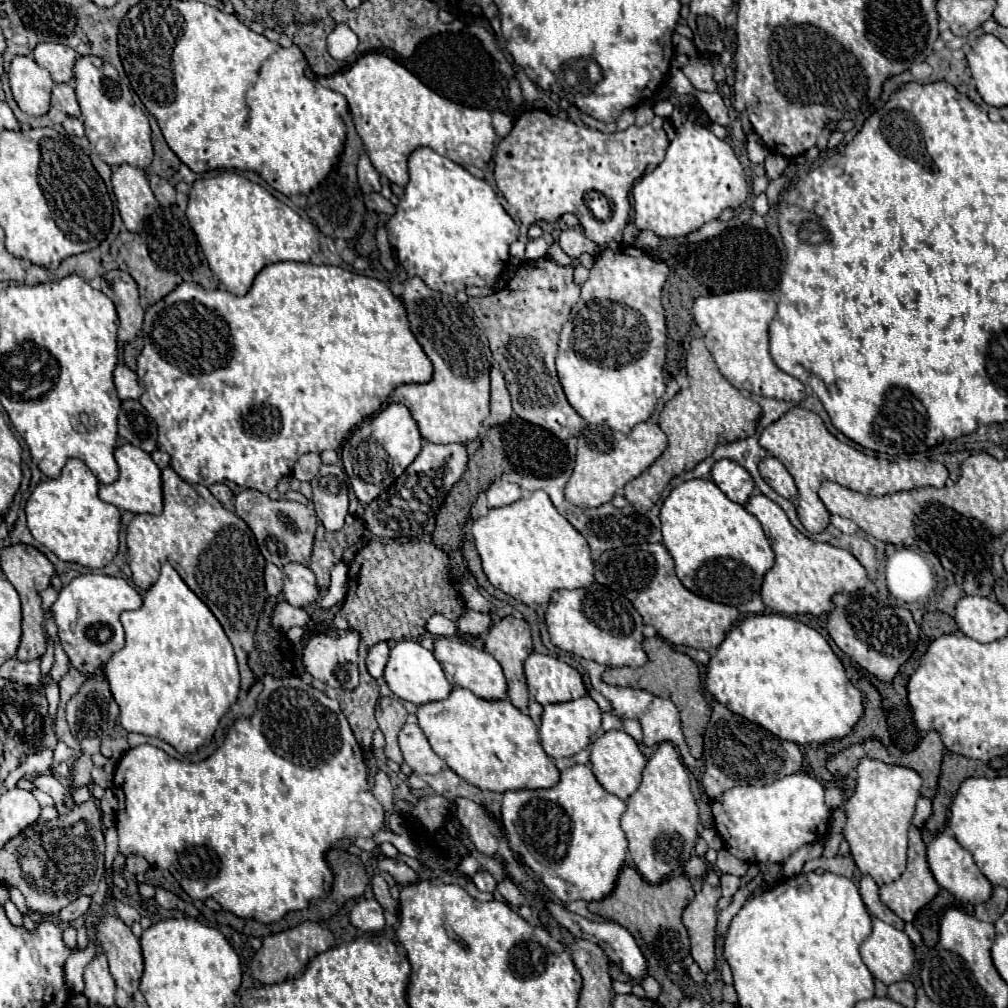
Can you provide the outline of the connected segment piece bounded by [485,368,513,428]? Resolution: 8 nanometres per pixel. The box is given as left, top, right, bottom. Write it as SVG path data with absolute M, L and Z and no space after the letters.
M491 370L491 414L485 422L485 428L495 426L495 424L505 424L511 418L511 398L507 392L505 378L499 370Z

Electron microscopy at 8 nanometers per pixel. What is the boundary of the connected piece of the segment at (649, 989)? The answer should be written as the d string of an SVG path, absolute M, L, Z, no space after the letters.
M651 976L643 978L641 986L645 988L645 996L647 996L647 998L651 998L651 1000L657 1000L657 996L661 994L661 986L659 986L659 982L657 982L655 978L651 978Z

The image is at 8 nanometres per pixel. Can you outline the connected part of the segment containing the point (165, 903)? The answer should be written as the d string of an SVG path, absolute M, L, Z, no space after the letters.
M155 888L155 900L157 900L159 906L163 906L167 910L175 910L177 902L179 902L179 896L175 896L173 892L169 892L165 888Z

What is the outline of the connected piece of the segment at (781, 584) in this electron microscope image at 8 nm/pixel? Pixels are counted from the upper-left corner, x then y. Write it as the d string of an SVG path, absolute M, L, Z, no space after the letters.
M753 494L745 508L761 522L765 536L769 538L769 544L775 552L775 566L765 574L763 586L761 586L761 598L767 608L779 614L829 614L835 604L833 594L837 592L857 592L861 590L869 576L867 570L859 564L859 560L841 548L835 548L831 544L813 542L807 536L803 536L787 518L783 508L769 500L763 494Z

